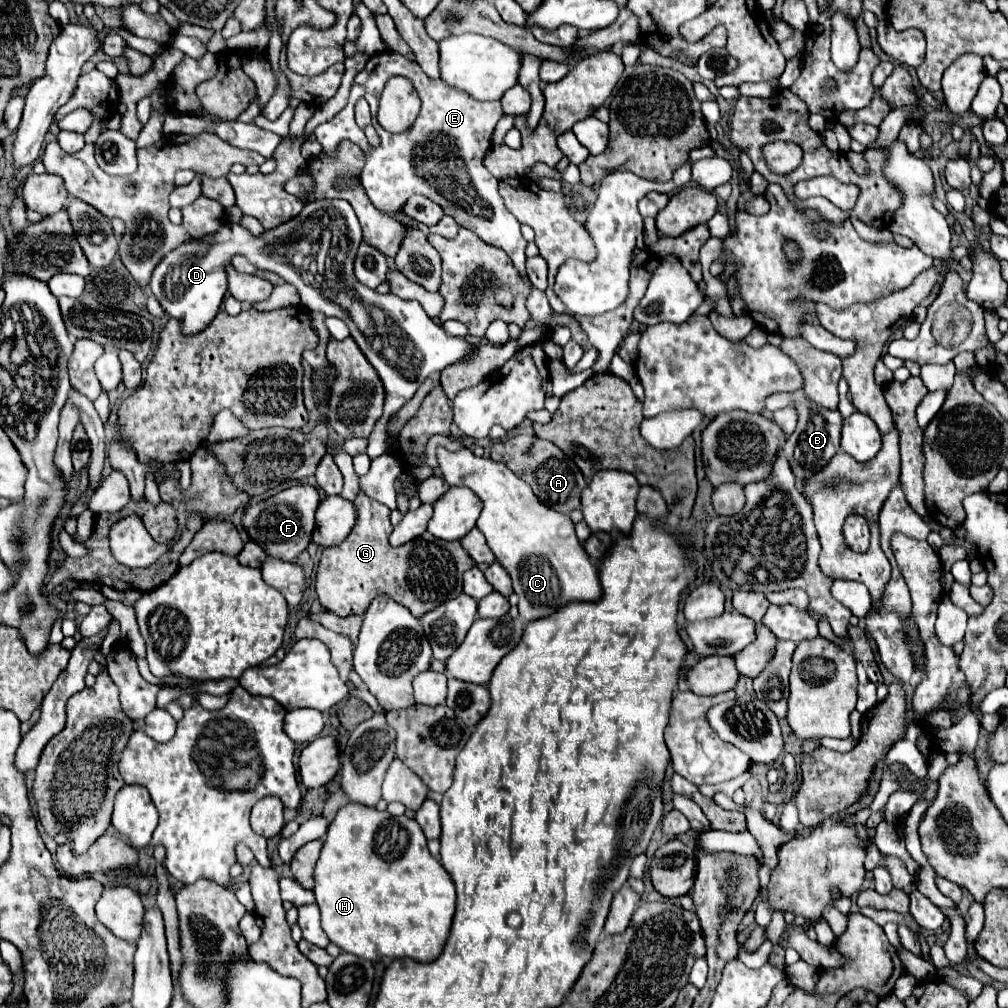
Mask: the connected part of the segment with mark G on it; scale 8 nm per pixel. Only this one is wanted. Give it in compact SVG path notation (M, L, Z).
M363 491L355 499L359 511L357 523L349 537L335 547L325 547L317 567L317 597L327 611L341 617L363 613L375 595L385 593L397 603L421 617L437 605L463 593L463 573L475 565L459 541L443 541L425 531L423 537L401 547L389 545L391 521L389 507L367 497Z

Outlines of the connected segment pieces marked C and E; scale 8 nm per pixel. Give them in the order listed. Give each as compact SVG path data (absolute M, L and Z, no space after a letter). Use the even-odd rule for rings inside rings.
M437 447L437 461L449 485L465 485L483 501L477 527L483 531L497 561L509 573L519 597L519 615L525 621L547 617L569 601L595 601L601 597L597 567L589 563L589 555L585 555L569 515L543 505L531 487L507 465L489 457L475 457L471 449L449 451Z
M385 51L369 57L365 69L357 73L353 81L349 103L331 121L321 123L313 135L323 145L325 153L333 153L343 139L349 139L361 147L365 153L361 185L379 211L395 213L411 195L429 197L441 205L445 215L451 215L461 227L469 227L485 243L501 247L511 257L521 279L529 283L525 268L527 241L521 235L521 224L503 205L503 199L497 191L499 179L495 179L483 165L483 159L491 149L491 133L501 117L503 109L499 101L477 101L465 91L457 91L455 87L447 85L443 79L429 79L415 61L393 51ZM391 75L409 77L421 93L421 113L403 133L389 133L377 123L379 97ZM359 97L365 97L371 105L373 125L381 137L377 147L369 145L363 131L355 127L353 105Z

